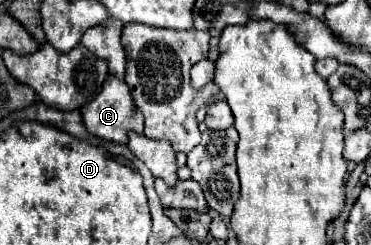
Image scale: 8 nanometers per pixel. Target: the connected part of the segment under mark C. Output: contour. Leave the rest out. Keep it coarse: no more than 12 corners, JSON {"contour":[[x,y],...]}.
{"contour":[[109,76],[81,108],[93,136],[127,144],[142,135],[144,117],[127,84]]}

